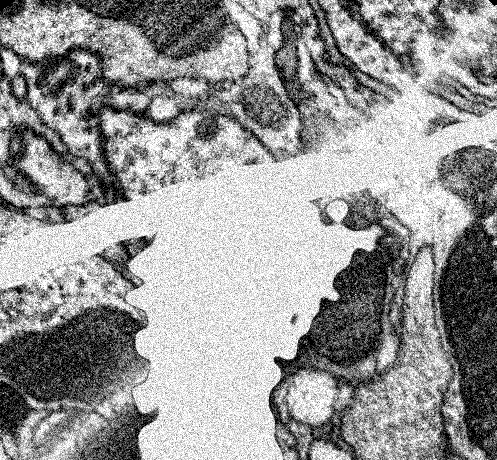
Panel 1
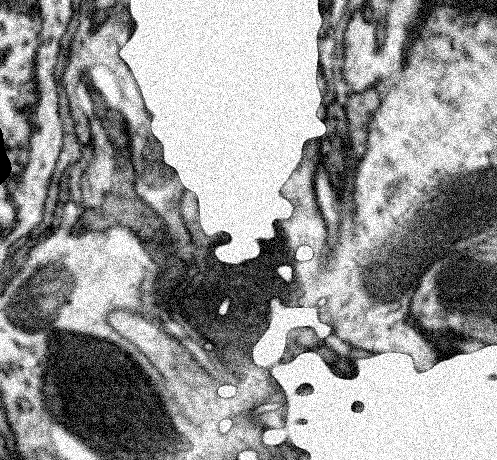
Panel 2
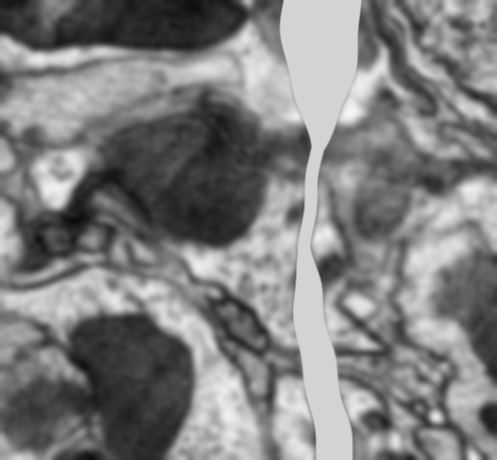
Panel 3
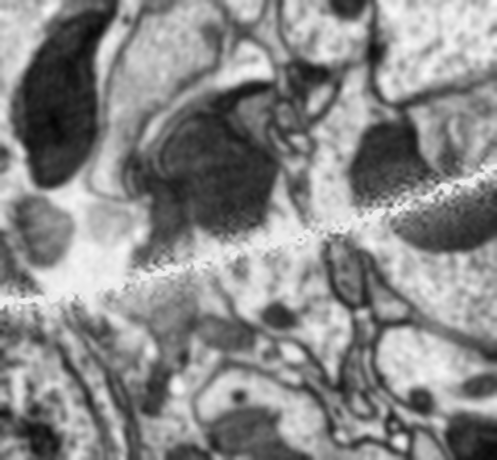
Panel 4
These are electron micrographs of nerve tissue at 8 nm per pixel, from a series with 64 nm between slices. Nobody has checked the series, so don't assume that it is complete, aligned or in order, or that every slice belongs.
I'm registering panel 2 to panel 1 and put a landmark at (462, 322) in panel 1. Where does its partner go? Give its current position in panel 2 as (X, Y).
(125, 390)

